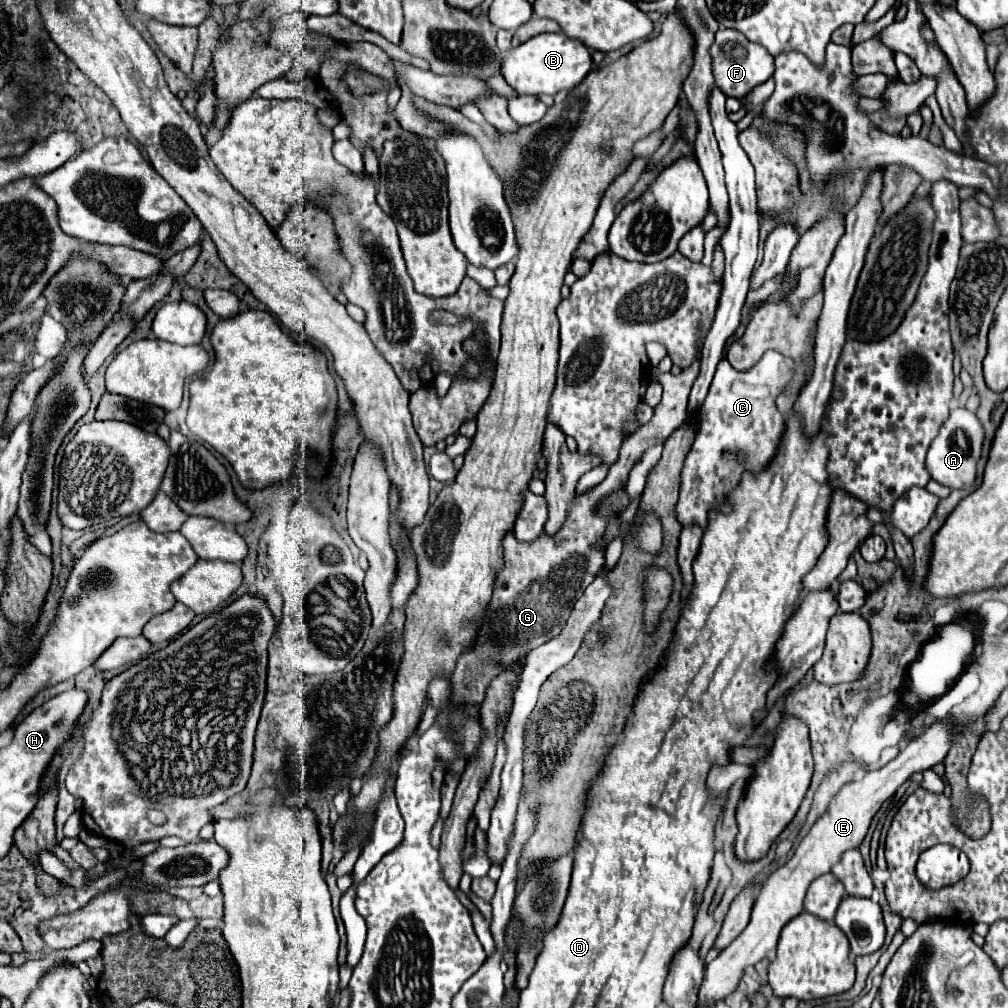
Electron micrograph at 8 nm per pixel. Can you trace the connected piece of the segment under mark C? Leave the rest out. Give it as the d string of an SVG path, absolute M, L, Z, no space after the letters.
M768 351L758 365L754 365L748 371L736 371L726 359L718 363L714 381L710 385L708 397L700 409L700 421L696 439L692 443L692 449L684 461L682 469L682 481L680 481L680 499L676 505L676 517L682 527L686 525L698 525L702 529L708 527L710 511L730 513L730 493L740 485L740 479L744 473L758 475L760 469L766 469L766 465L774 459L778 445L784 437L784 421L786 417L776 407L776 397L790 385L794 379L794 361L790 357L784 357L776 351Z

